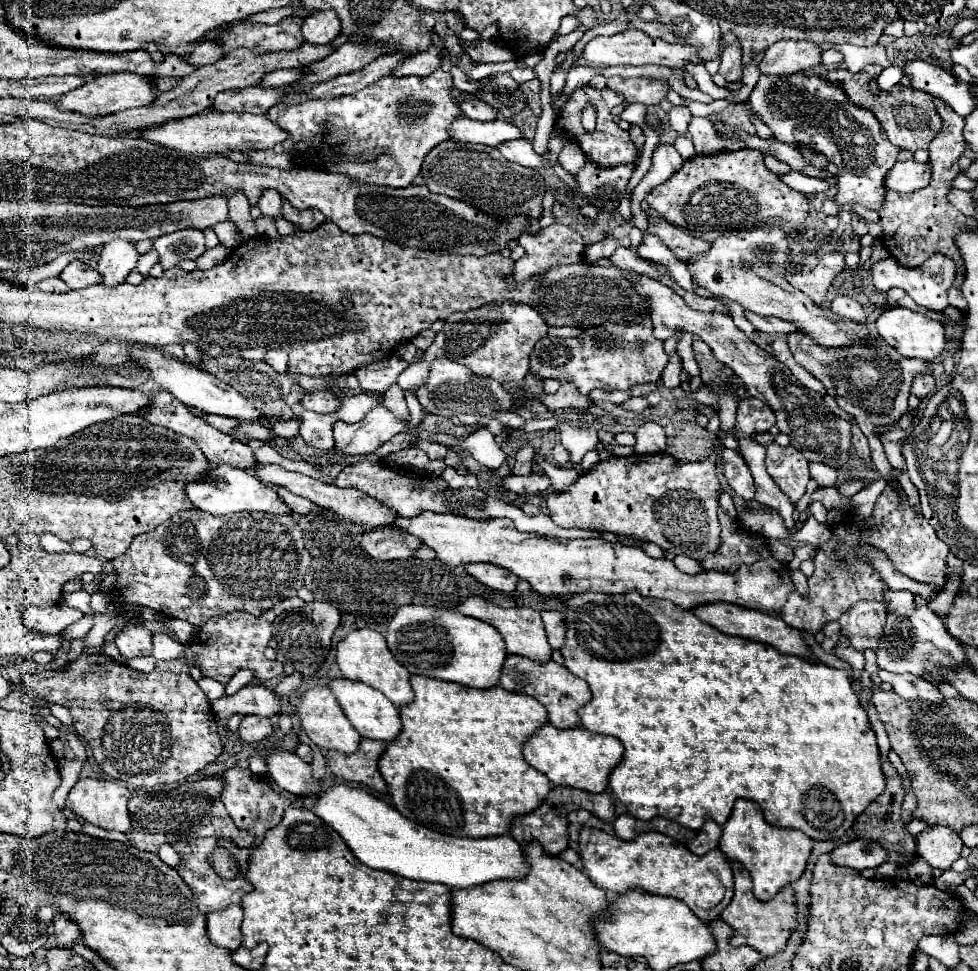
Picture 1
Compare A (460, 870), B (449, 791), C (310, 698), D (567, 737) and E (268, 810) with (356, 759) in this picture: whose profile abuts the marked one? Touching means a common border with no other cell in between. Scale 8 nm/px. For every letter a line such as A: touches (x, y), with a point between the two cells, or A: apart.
A: touches (361, 786)
B: touches (379, 770)
C: touches (342, 751)
D: apart
E: apart

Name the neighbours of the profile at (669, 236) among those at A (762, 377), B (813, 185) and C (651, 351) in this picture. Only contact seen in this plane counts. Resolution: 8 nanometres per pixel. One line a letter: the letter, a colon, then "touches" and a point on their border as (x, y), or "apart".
A: apart
B: apart
C: apart

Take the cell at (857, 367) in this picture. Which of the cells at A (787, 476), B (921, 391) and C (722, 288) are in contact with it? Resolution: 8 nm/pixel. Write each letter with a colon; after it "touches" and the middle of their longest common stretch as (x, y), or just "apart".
A: apart
B: touches (916, 377)
C: touches (828, 348)

